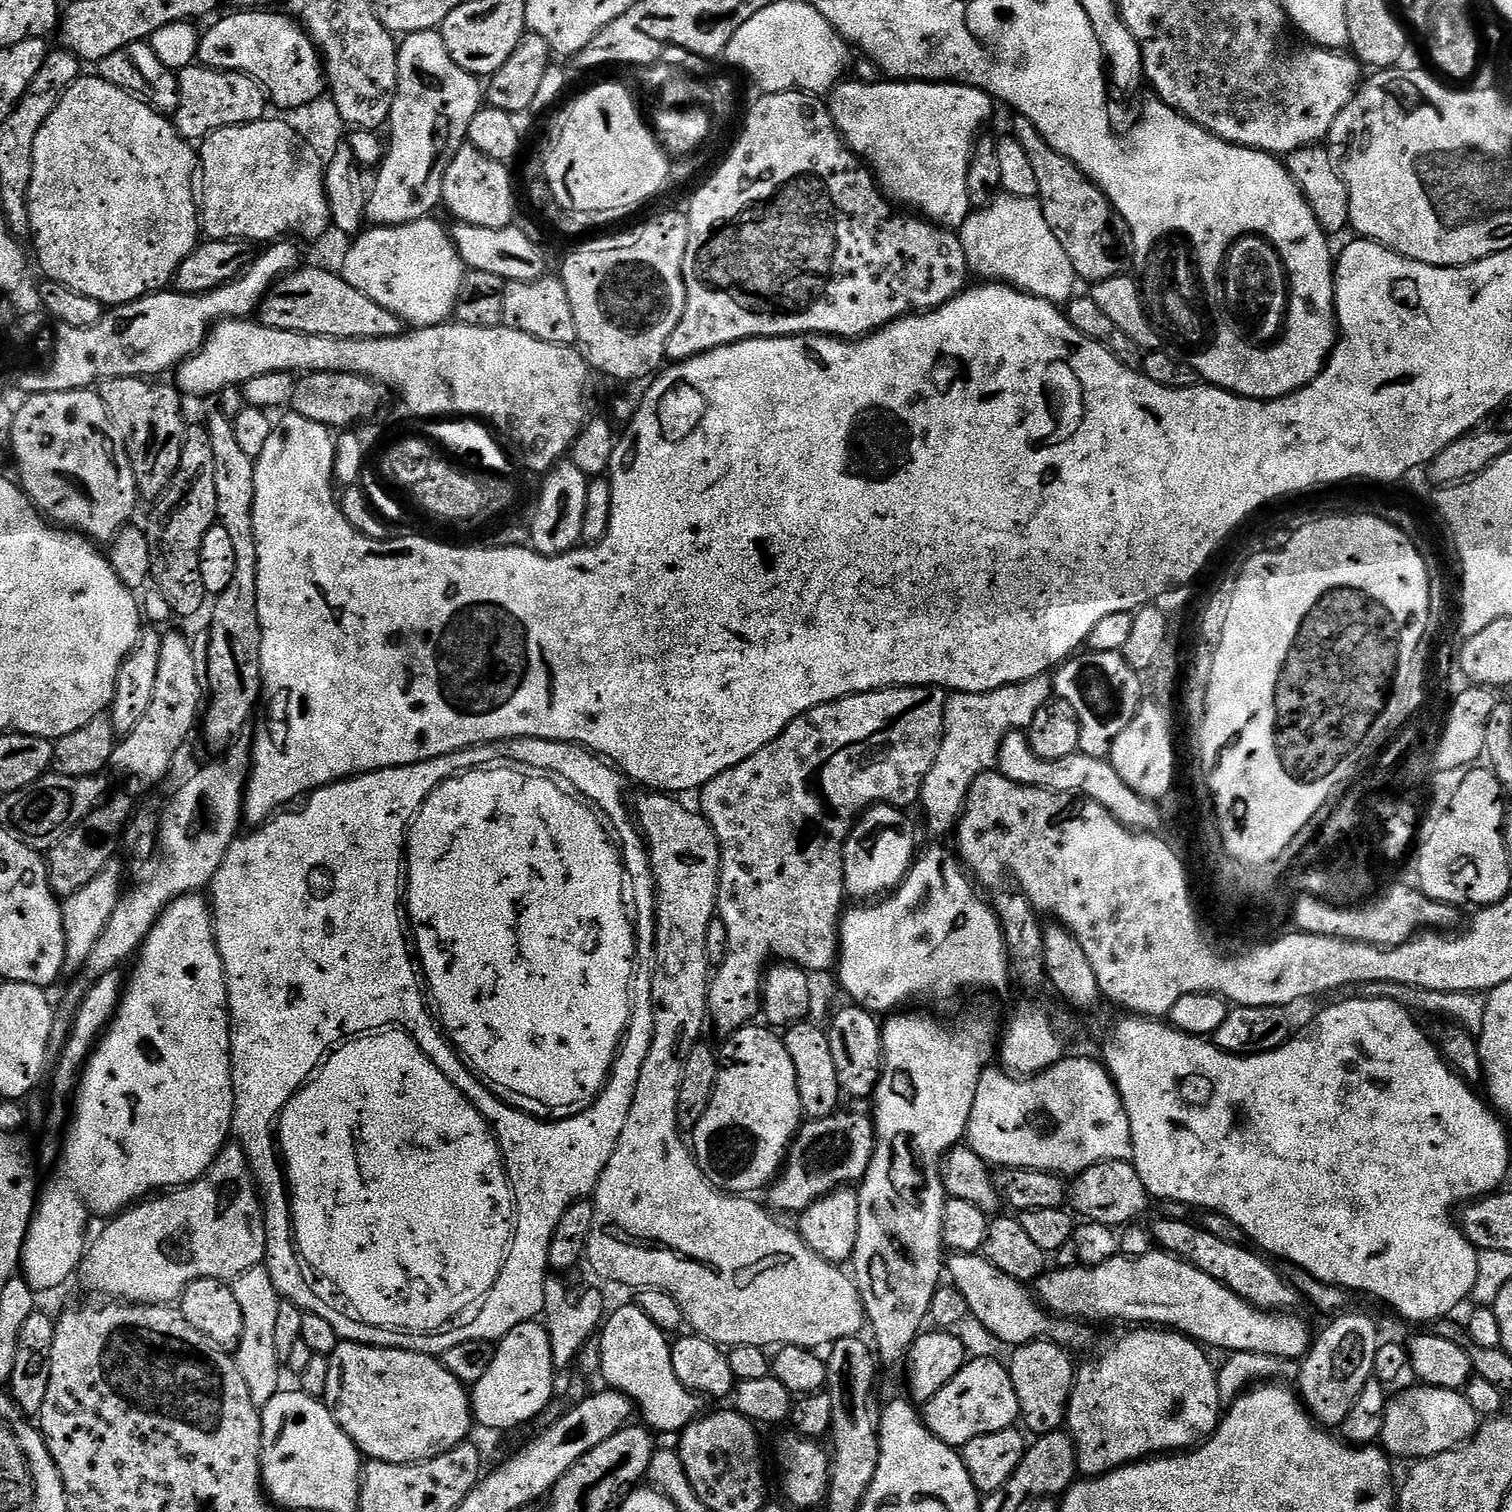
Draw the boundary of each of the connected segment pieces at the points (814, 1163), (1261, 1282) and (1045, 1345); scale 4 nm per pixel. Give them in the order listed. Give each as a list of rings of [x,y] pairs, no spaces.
[[[837,1111],[835,1116],[821,1120],[808,1120],[796,1133],[780,1175],[770,1188],[771,1207],[777,1213],[802,1213],[816,1200],[830,1195],[837,1188],[856,1186],[864,1179],[874,1158],[876,1125],[871,1115],[859,1116],[856,1112],[844,1111]]]
[[[1160,1220],[1156,1225],[1151,1225],[1150,1231],[1153,1241],[1163,1251],[1171,1252],[1179,1260],[1185,1260],[1190,1266],[1210,1274],[1210,1278],[1234,1290],[1234,1294],[1241,1296],[1247,1304],[1252,1304],[1264,1312],[1284,1314],[1290,1310],[1287,1308],[1301,1303],[1302,1297],[1288,1285],[1287,1280],[1277,1268],[1275,1270],[1272,1265],[1267,1264],[1270,1262],[1251,1247],[1222,1242],[1222,1238],[1214,1238],[1214,1234],[1210,1234],[1207,1227],[1195,1228],[1194,1225],[1187,1224],[1184,1220]]]
[[[1035,1340],[1019,1345],[1012,1356],[1012,1364],[1007,1365],[1014,1390],[1018,1394],[1020,1420],[1023,1427],[1033,1437],[1045,1436],[1061,1431],[1068,1418],[1068,1403],[1072,1397],[1072,1383],[1076,1380],[1077,1369],[1072,1368],[1072,1360],[1065,1349],[1051,1340]]]

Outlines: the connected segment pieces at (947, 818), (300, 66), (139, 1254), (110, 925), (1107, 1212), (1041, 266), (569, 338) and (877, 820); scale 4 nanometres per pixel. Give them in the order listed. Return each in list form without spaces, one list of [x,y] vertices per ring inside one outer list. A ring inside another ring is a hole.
[[[1048,674],[989,692],[952,692],[949,695],[938,758],[930,774],[926,774],[918,801],[919,807],[924,807],[924,816],[934,831],[953,831],[964,813],[964,804],[976,779],[997,767],[1000,747],[1008,733],[1026,730],[1030,722],[1034,722],[1034,714],[1038,714],[1038,710],[1042,710],[1042,706],[1049,703],[1053,696],[1054,680]]]
[[[236,10],[233,11],[233,16],[224,16],[216,25],[213,26],[209,32],[205,31],[200,37],[200,50],[198,53],[198,60],[201,65],[210,68],[219,68],[222,72],[241,72],[250,78],[254,78],[258,83],[264,85],[265,93],[273,105],[276,104],[281,110],[289,110],[291,108],[305,107],[314,101],[321,99],[326,92],[326,79],[325,69],[322,67],[322,56],[318,51],[315,42],[311,39],[308,32],[305,31],[299,23],[295,24],[288,16],[279,16],[278,13],[272,12],[273,10]]]
[[[232,1144],[216,1155],[216,1160],[195,1184],[145,1199],[115,1217],[96,1241],[87,1245],[78,1269],[81,1280],[92,1292],[129,1300],[132,1304],[168,1304],[179,1301],[184,1291],[196,1280],[233,1282],[251,1268],[259,1268],[268,1254],[261,1197],[256,1191],[248,1156]]]
[[[233,743],[217,759],[220,760],[217,764],[205,763],[198,770],[198,774],[171,797],[168,810],[158,822],[160,865],[145,884],[138,885],[130,894],[128,892],[121,895],[117,908],[106,922],[102,936],[90,953],[90,958],[71,981],[73,984],[64,996],[64,1013],[61,1016],[59,1013],[52,1022],[48,1043],[49,1057],[59,1057],[64,1051],[66,1042],[72,1037],[72,1017],[80,1009],[85,994],[104,974],[117,971],[121,967],[119,964],[127,965],[139,953],[145,938],[164,912],[164,907],[179,896],[196,894],[207,889],[214,874],[218,874],[230,846],[238,838],[244,815],[244,788],[248,784],[250,771],[250,748],[249,745],[247,748],[240,743]]]
[[[1110,1160],[1107,1164],[1090,1166],[1070,1184],[1071,1211],[1085,1221],[1107,1228],[1119,1229],[1139,1221],[1136,1219],[1147,1210],[1148,1203],[1150,1197],[1136,1165],[1126,1160]]]
[[[1001,194],[995,202],[985,208],[969,211],[964,225],[959,228],[958,235],[962,242],[962,250],[966,250],[966,262],[973,273],[980,275],[984,282],[1003,282],[1012,285],[1019,292],[1028,292],[1057,306],[1067,305],[1077,291],[1078,277],[1066,250],[1062,250],[1062,242],[1050,230],[1050,222],[1042,210],[1039,199],[1018,198]]]
[[[545,274],[538,280],[507,281],[502,298],[502,318],[503,327],[530,334],[530,338],[538,338],[554,346],[571,348],[578,338],[578,326],[574,326],[570,294],[566,294],[566,286],[559,275]]]
[[[878,804],[875,808],[868,809],[853,823],[852,833],[844,847],[844,891],[856,902],[872,902],[883,898],[896,891],[900,883],[907,878],[913,864],[918,859],[916,848],[916,828],[908,817],[907,811],[892,808],[888,804]]]

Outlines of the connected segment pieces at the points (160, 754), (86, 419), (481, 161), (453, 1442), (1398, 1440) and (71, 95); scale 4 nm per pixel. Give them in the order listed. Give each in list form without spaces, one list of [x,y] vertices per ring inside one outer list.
[[[165,631],[162,634],[161,657],[158,658],[157,679],[154,682],[153,701],[146,710],[145,717],[142,718],[134,730],[127,733],[125,738],[117,745],[116,751],[112,755],[113,769],[120,772],[124,779],[124,788],[132,796],[144,796],[152,787],[163,785],[167,778],[167,772],[171,768],[172,760],[176,751],[190,737],[190,732],[200,716],[200,692],[202,696],[202,682],[196,674],[196,665],[194,663],[194,654],[191,641],[184,637],[181,631]]]
[[[79,388],[73,392],[37,392],[29,395],[25,400],[28,401],[21,408],[17,407],[15,409],[16,417],[14,418],[10,441],[10,449],[12,448],[13,454],[16,455],[17,474],[15,473],[15,475],[18,477],[20,487],[24,489],[25,494],[28,495],[37,512],[53,525],[65,530],[79,532],[80,535],[88,537],[93,542],[101,542],[100,540],[111,542],[115,540],[117,534],[123,528],[129,527],[133,523],[132,515],[136,512],[138,493],[134,482],[134,470],[130,466],[130,458],[122,446],[122,438],[118,438],[118,434],[114,430],[114,422],[110,422],[110,414],[106,414],[106,406],[102,406],[99,391]]]
[[[465,146],[452,156],[450,166],[446,170],[446,178],[442,182],[442,204],[453,217],[453,221],[470,226],[486,226],[487,228],[506,228],[513,223],[512,215],[516,212],[516,196],[512,193],[512,176],[508,173],[509,165],[503,160],[495,160],[482,154],[477,148]]]
[[[337,1343],[336,1349],[332,1351],[328,1361],[328,1390],[327,1399],[334,1409],[334,1415],[338,1426],[350,1439],[356,1443],[357,1448],[369,1461],[381,1460],[387,1464],[422,1464],[426,1460],[433,1460],[442,1454],[446,1454],[451,1448],[465,1443],[469,1439],[468,1431],[474,1428],[474,1417],[472,1415],[472,1402],[470,1392],[465,1385],[461,1384],[458,1378],[451,1376],[439,1363],[432,1360],[424,1360],[425,1353],[420,1350],[409,1350],[408,1348],[376,1347],[367,1343]]]
[[[1415,1387],[1406,1389],[1401,1396],[1393,1395],[1386,1406],[1386,1422],[1379,1443],[1389,1457],[1405,1456],[1408,1462],[1419,1462],[1468,1443],[1480,1427],[1482,1417],[1470,1406],[1467,1395],[1454,1388]]]
[[[98,74],[81,75],[80,79],[74,82],[74,86],[70,86],[61,96],[58,106],[54,110],[54,114],[50,114],[50,118],[46,118],[46,122],[42,126],[42,130],[38,130],[38,138],[34,138],[34,174],[30,178],[30,190],[28,191],[28,213],[30,214],[30,241],[36,247],[36,260],[40,263],[40,268],[45,273],[47,279],[58,282],[62,286],[66,286],[70,290],[74,290],[78,294],[86,294],[86,298],[94,298],[99,304],[105,306],[119,306],[121,304],[129,304],[135,300],[141,300],[143,296],[151,296],[154,292],[163,292],[176,279],[176,271],[178,266],[182,266],[182,262],[190,253],[195,250],[197,244],[202,240],[202,229],[200,226],[200,213],[198,211],[198,192],[192,189],[192,179],[198,176],[198,152],[189,141],[180,135],[180,131],[176,129],[175,123],[165,113],[157,112],[147,100],[135,96],[133,92],[122,90],[118,86],[114,86],[110,82],[106,82]]]

